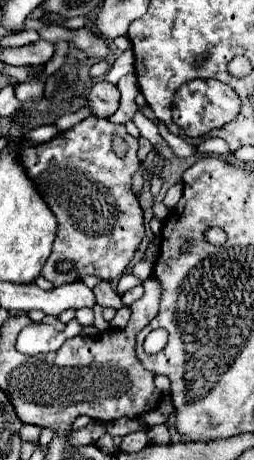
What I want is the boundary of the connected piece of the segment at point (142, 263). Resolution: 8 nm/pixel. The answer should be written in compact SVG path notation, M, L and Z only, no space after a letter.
M156 254L152 256L152 258L142 258L142 260L138 260L136 264L134 264L134 268L132 268L132 274L136 274L138 278L142 278L142 280L146 280L148 276L150 276L150 272L152 272L152 264L156 262Z

